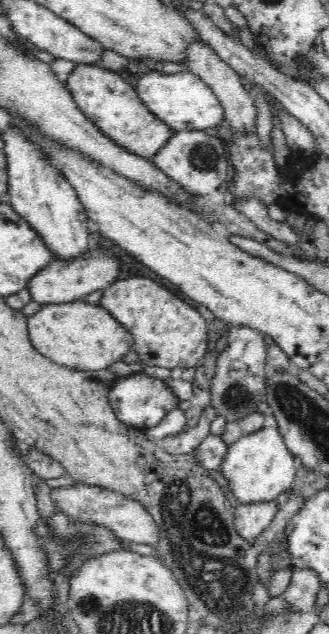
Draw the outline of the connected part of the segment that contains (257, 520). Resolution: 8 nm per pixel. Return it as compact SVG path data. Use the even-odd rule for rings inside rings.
M277 500L239 505L235 509L234 526L237 533L254 544L255 540L273 523L279 510Z

